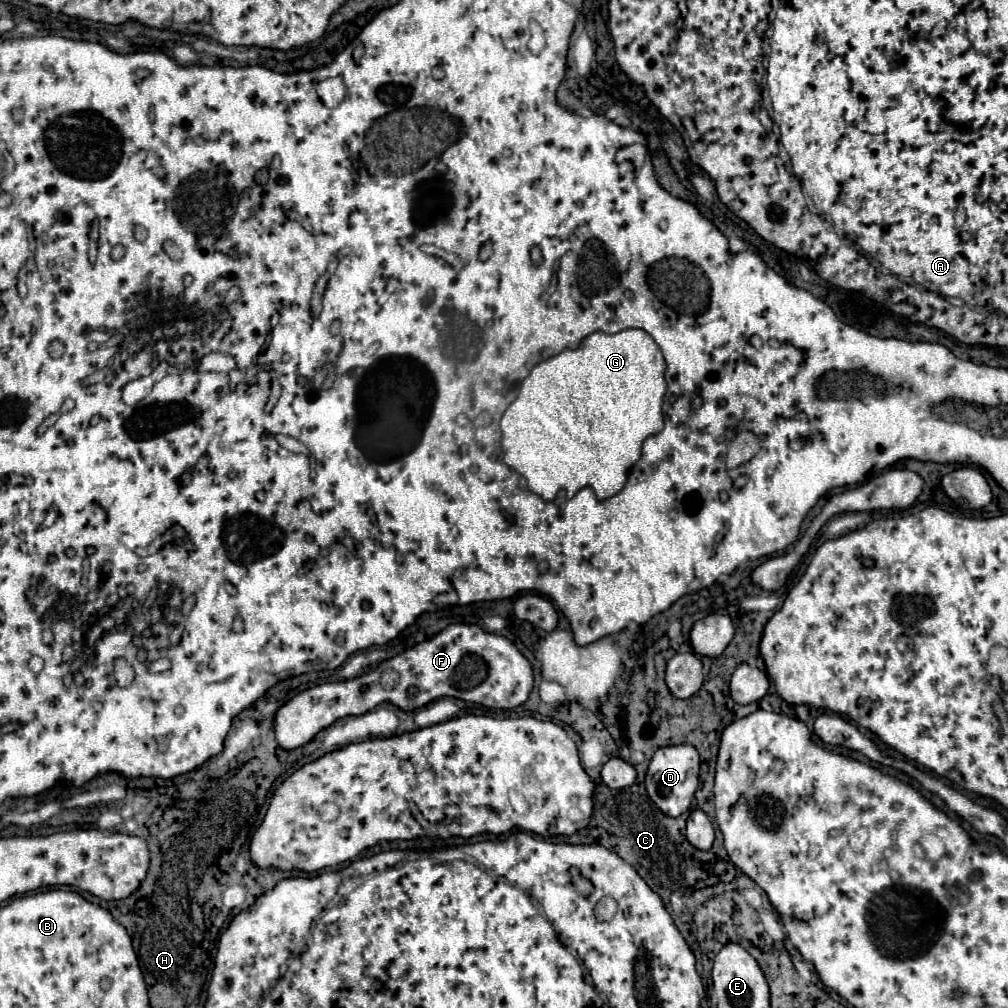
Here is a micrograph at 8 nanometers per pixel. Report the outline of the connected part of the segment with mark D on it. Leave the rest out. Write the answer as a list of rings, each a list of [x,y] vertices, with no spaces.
[[[689,744],[665,746],[653,754],[645,776],[645,788],[649,798],[661,812],[665,812],[667,816],[681,816],[683,812],[687,812],[697,786],[699,786],[699,754],[693,746]]]

